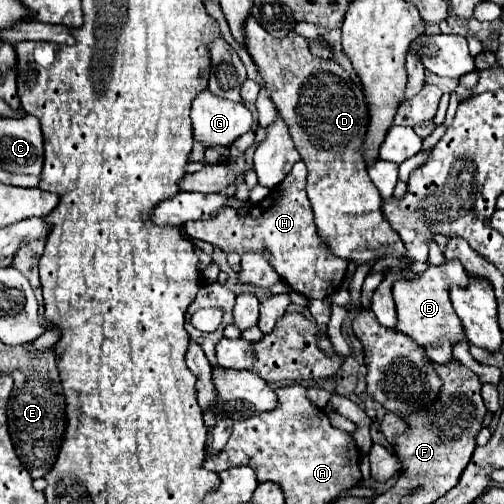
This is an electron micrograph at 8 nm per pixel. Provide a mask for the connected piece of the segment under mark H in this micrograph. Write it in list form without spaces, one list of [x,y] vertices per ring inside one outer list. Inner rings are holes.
[[[300,160],[294,164],[288,178],[276,186],[260,204],[254,204],[250,212],[242,218],[234,208],[220,208],[208,220],[192,220],[184,224],[184,230],[196,238],[204,240],[226,254],[230,252],[260,252],[270,250],[268,262],[276,270],[282,282],[290,286],[290,290],[306,296],[308,300],[326,300],[330,298],[344,280],[348,262],[332,256],[328,248],[322,244],[320,236],[316,234],[314,220],[312,220],[312,206],[306,198],[306,164]]]

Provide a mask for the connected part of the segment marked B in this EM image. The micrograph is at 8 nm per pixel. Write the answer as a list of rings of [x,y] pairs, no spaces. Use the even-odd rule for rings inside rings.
[[[444,262],[442,266],[430,266],[426,272],[418,274],[414,280],[400,280],[394,286],[394,302],[396,302],[396,328],[408,336],[412,336],[414,342],[420,346],[436,346],[442,340],[448,340],[452,346],[460,340],[466,340],[460,318],[452,310],[450,304],[450,288],[452,286],[468,286],[468,274],[460,262]]]

